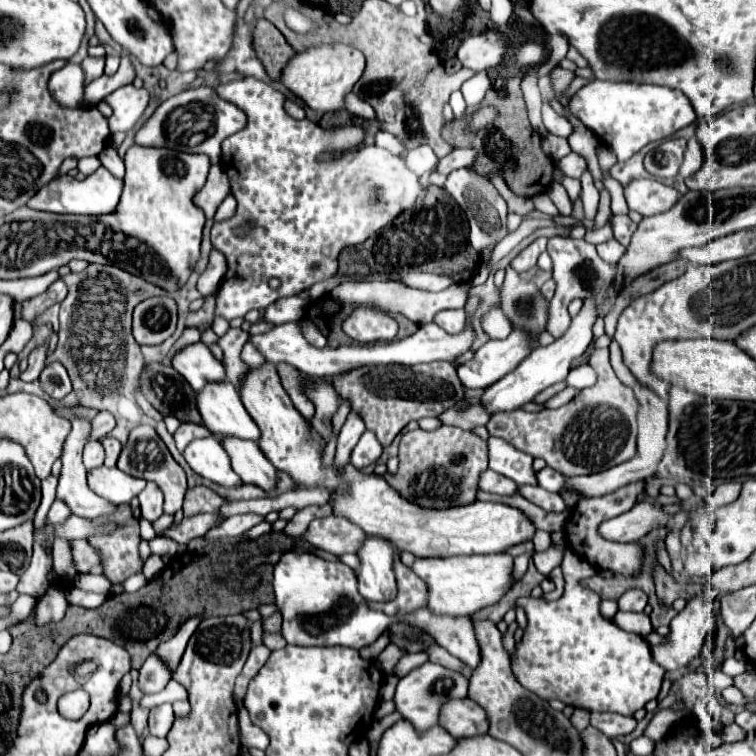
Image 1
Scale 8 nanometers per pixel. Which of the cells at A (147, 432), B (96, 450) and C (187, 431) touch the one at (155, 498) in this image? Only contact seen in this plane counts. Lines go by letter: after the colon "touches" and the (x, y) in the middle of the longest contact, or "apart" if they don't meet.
A: touches (161, 492)
B: apart
C: apart

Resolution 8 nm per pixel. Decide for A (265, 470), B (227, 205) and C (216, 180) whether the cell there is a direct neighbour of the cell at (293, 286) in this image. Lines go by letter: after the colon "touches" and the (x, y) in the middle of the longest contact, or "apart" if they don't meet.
A: apart
B: touches (235, 211)
C: touches (227, 178)

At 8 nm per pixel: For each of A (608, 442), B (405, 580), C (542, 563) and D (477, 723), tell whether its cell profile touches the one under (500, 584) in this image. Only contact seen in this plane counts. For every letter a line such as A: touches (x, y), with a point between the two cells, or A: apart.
A: apart
B: touches (424, 581)
C: apart
D: apart

